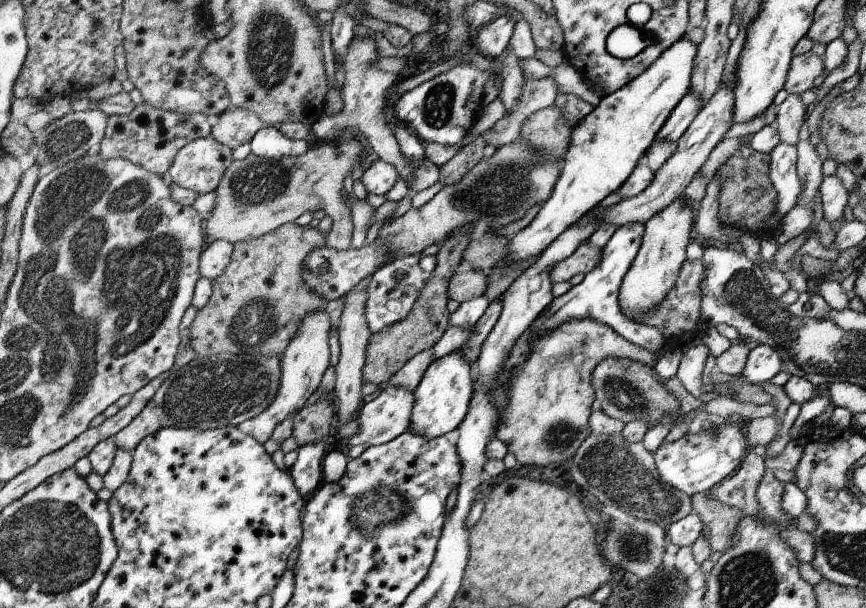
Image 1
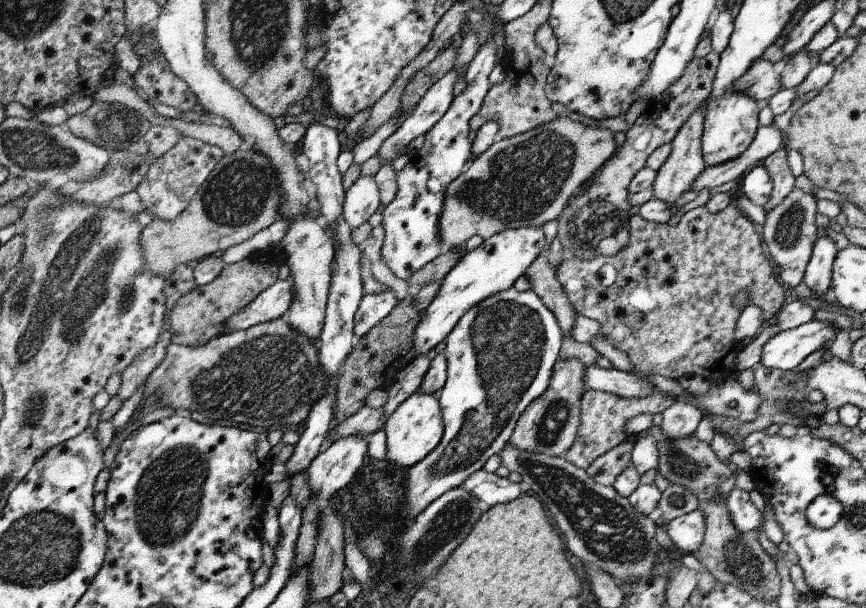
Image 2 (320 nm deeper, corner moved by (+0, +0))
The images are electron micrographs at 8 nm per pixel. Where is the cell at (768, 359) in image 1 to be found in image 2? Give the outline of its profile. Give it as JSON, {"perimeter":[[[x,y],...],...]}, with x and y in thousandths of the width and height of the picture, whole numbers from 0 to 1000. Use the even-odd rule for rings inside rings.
{"perimeter":[[[940,525],[921,536],[921,539],[898,546],[882,566],[878,597],[889,609],[912,610],[915,605],[919,605],[930,589],[933,589],[935,582],[963,561],[968,546],[969,539],[964,533],[956,533],[956,530],[947,530],[947,526]]]}

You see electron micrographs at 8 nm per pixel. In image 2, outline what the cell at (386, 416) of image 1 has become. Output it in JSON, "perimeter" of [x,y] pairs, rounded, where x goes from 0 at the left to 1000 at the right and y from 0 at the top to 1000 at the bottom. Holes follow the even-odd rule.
{"perimeter":[[[404,714],[400,720],[393,720],[388,729],[385,729],[378,740],[372,740],[360,762],[357,765],[357,793],[361,804],[361,822],[367,822],[370,827],[378,827],[390,811],[393,804],[398,803],[411,783],[415,768],[419,765],[423,745],[427,727],[426,719],[411,717]]]}

